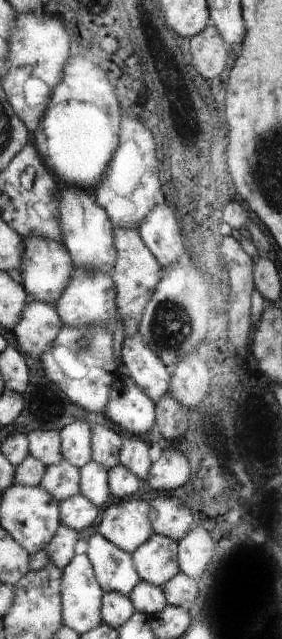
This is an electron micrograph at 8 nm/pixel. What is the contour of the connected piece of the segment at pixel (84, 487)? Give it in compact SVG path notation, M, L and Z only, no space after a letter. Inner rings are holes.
M96 461L84 465L80 469L80 491L85 499L89 499L97 509L103 507L109 499L108 468Z

